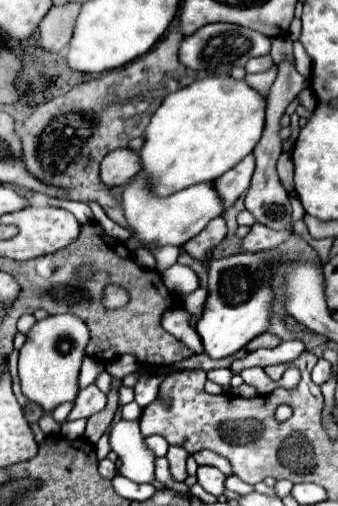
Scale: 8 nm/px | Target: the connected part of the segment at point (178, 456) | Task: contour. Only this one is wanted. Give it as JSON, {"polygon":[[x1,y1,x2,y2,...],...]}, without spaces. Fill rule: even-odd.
{"polygon":[[170,446,168,448,168,454,166,454,166,458,168,458,168,462,170,462,170,472,172,472,172,476,178,480,178,482,184,482,186,480,186,458,188,458,190,454,182,448,182,446]]}

